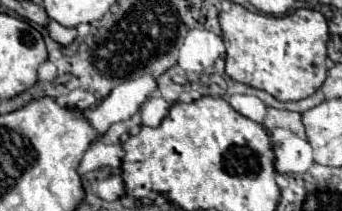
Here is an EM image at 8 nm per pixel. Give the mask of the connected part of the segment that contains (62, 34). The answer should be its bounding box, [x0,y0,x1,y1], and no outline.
[47,21,77,45]

